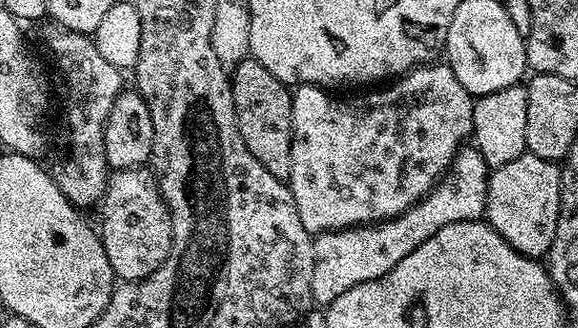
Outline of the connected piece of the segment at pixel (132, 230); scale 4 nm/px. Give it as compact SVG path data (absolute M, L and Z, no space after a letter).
M146 167L112 171L107 177L102 208L101 239L116 277L120 281L143 280L159 269L171 249L171 215L154 175Z

